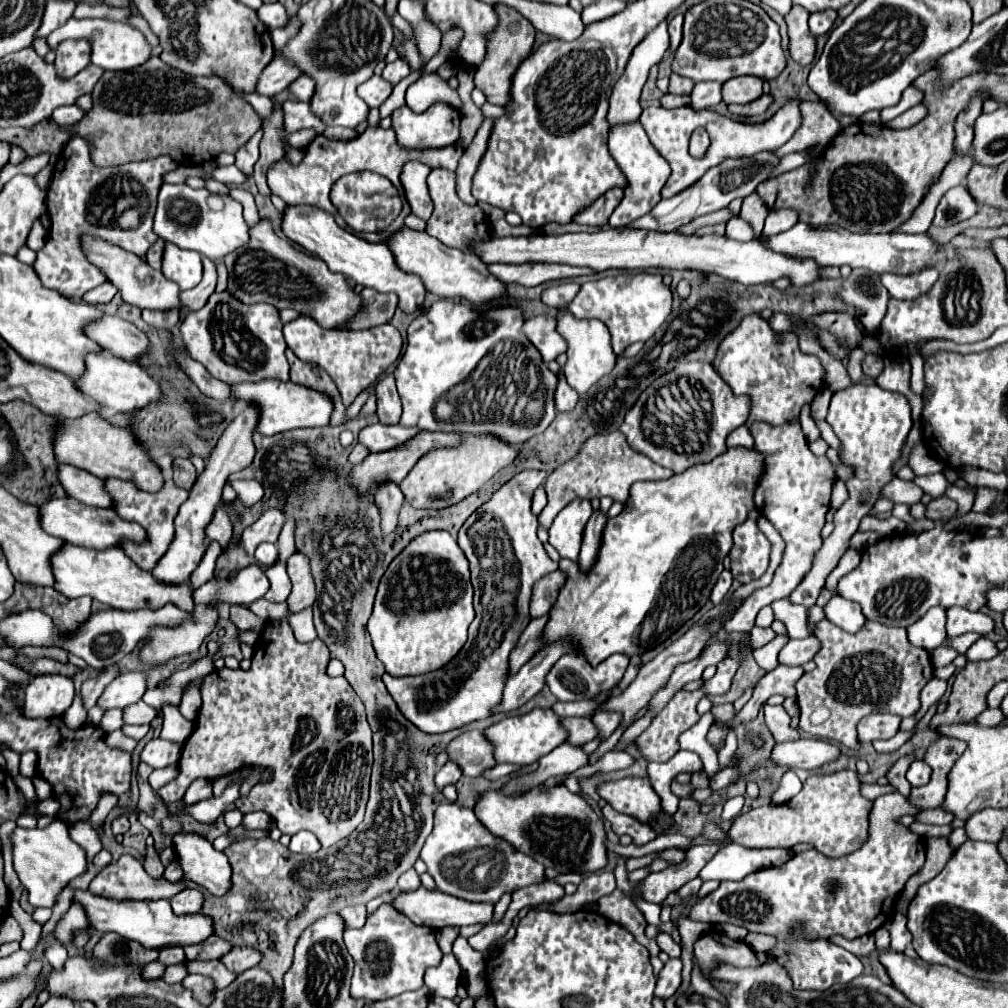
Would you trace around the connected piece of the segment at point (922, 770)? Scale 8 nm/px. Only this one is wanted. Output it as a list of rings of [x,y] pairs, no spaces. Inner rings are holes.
[[[912,761],[906,777],[908,777],[912,787],[920,787],[920,785],[926,785],[930,781],[930,773],[932,773],[932,769],[930,769],[928,763],[924,763],[924,761]]]

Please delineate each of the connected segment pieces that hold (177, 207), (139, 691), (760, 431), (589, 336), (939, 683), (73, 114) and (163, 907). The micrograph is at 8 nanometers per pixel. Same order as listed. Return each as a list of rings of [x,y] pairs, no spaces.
[[[164,183],[158,195],[158,209],[154,215],[154,233],[178,245],[180,249],[196,251],[210,261],[222,261],[228,253],[244,247],[250,239],[248,225],[242,217],[242,205],[230,195],[216,195],[208,189],[192,189],[188,185]]]
[[[130,671],[116,677],[106,687],[102,697],[98,699],[98,705],[104,709],[112,709],[112,707],[124,709],[128,705],[142,701],[146,689],[148,689],[148,677],[142,671]]]
[[[754,421],[750,425],[750,433],[754,437],[754,449],[764,455],[764,471],[756,483],[754,505],[780,533],[786,543],[786,549],[772,583],[768,587],[762,587],[760,591],[754,591],[744,601],[740,611],[724,623],[724,631],[728,633],[750,633],[758,611],[778,599],[786,599],[802,581],[804,573],[808,573],[808,569],[812,567],[812,553],[816,553],[816,549],[820,549],[822,545],[820,531],[824,527],[824,517],[830,509],[832,485],[838,479],[832,461],[826,455],[816,457],[808,449],[808,441],[800,429],[800,421],[786,421],[784,425]]]
[[[560,309],[560,321],[558,321],[560,333],[568,337],[568,361],[564,365],[564,377],[568,385],[578,393],[586,393],[598,379],[608,375],[616,365],[616,355],[610,345],[610,333],[608,327],[602,321],[576,321],[566,309]]]
[[[934,677],[932,681],[928,681],[926,687],[924,687],[922,693],[920,693],[920,709],[916,711],[914,719],[920,721],[920,719],[926,715],[926,711],[928,711],[934,703],[938,703],[938,701],[942,699],[944,691],[946,691],[946,681],[938,679],[938,677]]]
[[[76,105],[72,107],[58,107],[52,111],[52,121],[56,121],[58,125],[74,125],[76,121],[80,121],[80,117],[84,117],[84,111],[78,109]]]
[[[76,891],[74,893],[74,903],[80,903],[86,917],[88,917],[88,927],[96,929],[98,933],[118,933],[122,937],[128,937],[132,941],[142,943],[148,949],[164,949],[164,947],[174,947],[174,945],[196,945],[198,941],[208,939],[212,935],[212,919],[194,913],[194,915],[174,915],[170,901],[168,899],[158,899],[158,901],[134,901],[134,899],[108,899],[102,895],[94,895],[92,891]]]

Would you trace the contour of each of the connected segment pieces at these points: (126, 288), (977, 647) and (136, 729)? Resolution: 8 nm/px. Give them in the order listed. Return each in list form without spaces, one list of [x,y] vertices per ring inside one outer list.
[[[84,235],[82,237],[82,251],[88,257],[88,261],[98,267],[106,279],[116,285],[122,293],[122,299],[128,301],[130,305],[136,305],[140,309],[160,309],[160,311],[168,311],[168,309],[182,309],[178,293],[180,289],[176,289],[176,285],[172,285],[172,281],[168,281],[162,271],[154,271],[142,257],[136,257],[134,253],[128,253],[100,237],[92,237],[92,235]]]
[[[982,637],[982,639],[978,639],[978,641],[968,649],[966,657],[968,657],[970,661],[982,661],[982,659],[994,657],[996,653],[998,653],[996,643],[994,643],[992,639],[988,639],[988,637]]]
[[[124,725],[122,731],[132,739],[142,739],[150,731],[150,725]]]

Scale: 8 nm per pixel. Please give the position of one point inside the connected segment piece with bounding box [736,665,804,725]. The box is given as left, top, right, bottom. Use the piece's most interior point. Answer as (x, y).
(780, 681)

